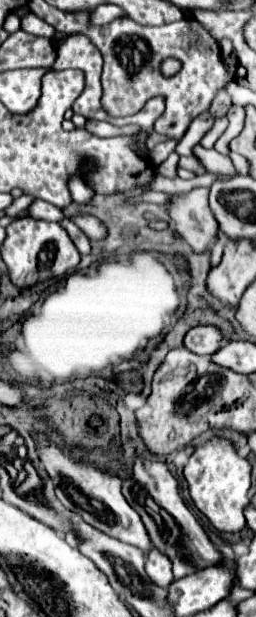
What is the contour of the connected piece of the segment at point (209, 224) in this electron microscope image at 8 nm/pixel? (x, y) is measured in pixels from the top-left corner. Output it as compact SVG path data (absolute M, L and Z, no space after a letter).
M194 189L186 195L172 199L170 217L174 229L194 249L194 253L208 251L211 242L218 237L219 226L208 207L208 189Z

